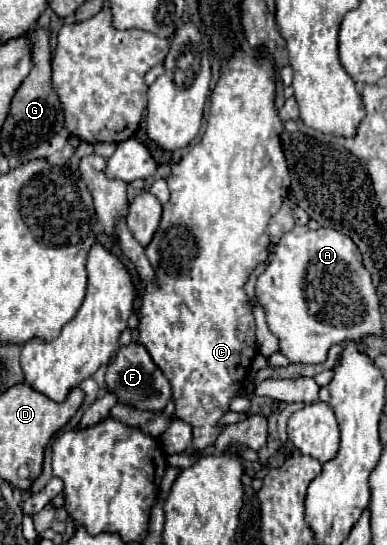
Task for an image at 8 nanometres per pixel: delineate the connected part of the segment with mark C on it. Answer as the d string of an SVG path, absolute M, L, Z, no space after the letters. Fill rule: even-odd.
M235 50L235 58L229 58L227 64L221 68L221 76L217 80L217 86L211 92L211 104L209 104L209 116L207 116L207 128L205 134L201 138L201 142L191 148L171 170L171 176L167 178L169 190L171 190L171 200L167 204L163 204L163 218L161 224L153 236L153 240L145 246L147 258L151 262L151 268L155 270L155 276L147 282L145 286L145 294L141 300L141 310L139 310L139 344L145 346L145 350L151 354L151 360L159 366L159 370L163 370L165 378L171 382L173 388L173 400L175 400L175 416L183 422L189 422L193 426L193 446L191 450L195 452L205 452L215 438L219 436L221 428L219 428L219 418L229 410L229 402L231 398L239 392L241 382L245 380L251 360L257 354L257 338L255 338L255 316L253 316L253 302L249 300L247 292L245 292L245 282L249 278L249 274L261 266L267 256L269 256L269 238L267 238L267 224L269 218L281 208L283 200L289 194L289 166L283 154L283 144L281 144L281 134L285 132L283 122L277 114L275 108L275 76L277 76L277 66L275 70L271 70L271 66L267 66L267 62L255 62L255 50Z

